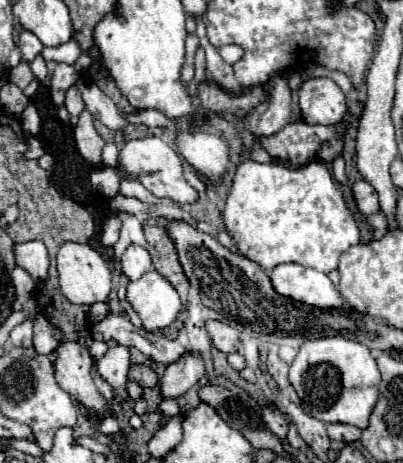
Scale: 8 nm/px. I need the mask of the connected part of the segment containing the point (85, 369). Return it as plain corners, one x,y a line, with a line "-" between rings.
61,342
59,358
55,362
55,378
57,384
85,404
89,410
105,410
109,412
107,402
101,398
99,390
91,378
91,356
87,348
77,342

